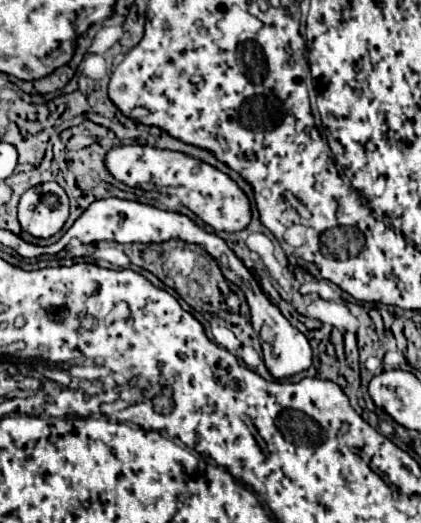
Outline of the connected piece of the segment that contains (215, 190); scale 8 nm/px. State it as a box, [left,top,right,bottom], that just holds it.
[107,145,251,231]

